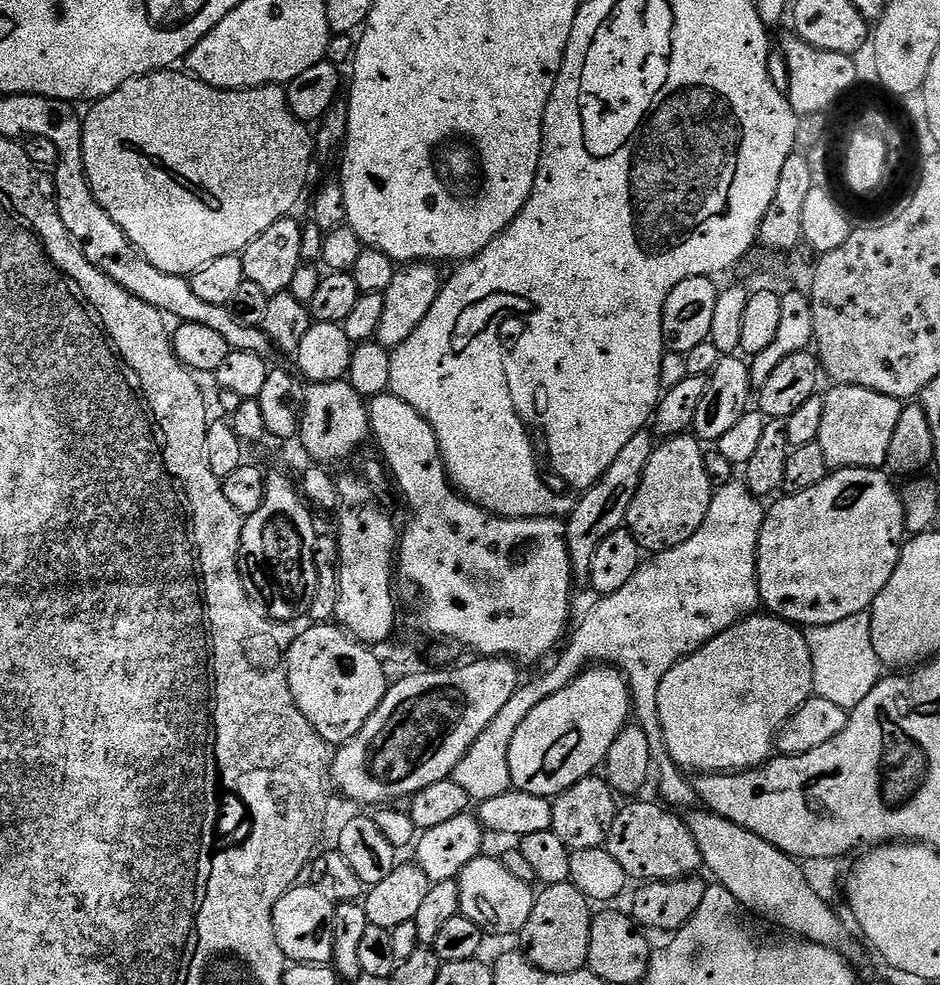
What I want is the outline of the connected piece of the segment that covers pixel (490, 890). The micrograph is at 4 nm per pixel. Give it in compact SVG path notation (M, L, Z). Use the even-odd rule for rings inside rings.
M482 854L470 866L460 871L460 915L470 918L485 934L492 932L496 936L512 936L523 933L526 922L534 910L537 893L533 885L522 882L506 870L499 859L491 860L488 854Z

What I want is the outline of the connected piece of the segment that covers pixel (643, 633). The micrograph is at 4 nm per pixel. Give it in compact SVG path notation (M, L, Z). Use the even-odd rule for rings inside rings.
M733 482L730 484L721 484L713 491L712 501L710 502L710 510L706 510L706 519L702 521L702 526L698 526L698 530L694 534L690 534L690 538L686 538L686 542L682 542L682 546L671 548L665 552L655 553L651 558L645 559L639 570L634 574L634 578L630 578L630 582L626 582L626 586L622 586L622 590L618 590L614 594L597 599L597 604L592 604L588 608L588 613L580 620L580 625L571 629L570 635L567 637L566 643L563 645L562 651L559 653L560 661L549 670L545 676L540 676L537 680L532 680L529 684L521 683L514 698L510 698L510 702L506 702L506 706L502 706L502 714L498 714L498 718L494 718L494 722L490 722L490 726L486 726L486 730L482 730L482 734L478 734L478 738L474 742L474 746L470 746L470 750L466 754L466 758L462 758L462 762L458 762L458 766L453 770L451 779L466 792L472 802L481 802L496 798L498 795L506 794L512 788L512 779L510 778L510 742L514 738L514 734L518 730L518 726L522 726L522 722L526 722L526 714L530 714L530 710L534 710L534 706L538 706L538 702L542 702L546 698L550 698L554 694L558 694L558 690L562 690L574 680L583 674L584 669L589 667L593 662L599 662L604 666L617 668L624 675L628 682L628 691L632 693L632 712L634 713L635 723L640 725L643 732L657 732L662 730L662 722L658 718L658 686L662 686L662 678L670 671L674 665L683 660L685 656L693 656L702 646L706 646L706 642L710 642L718 634L722 634L726 630L730 630L730 626L734 626L738 622L742 622L747 616L757 615L758 609L761 607L760 587L758 586L758 578L756 577L756 551L758 550L758 538L762 530L762 522L766 511L765 505L757 497L752 495L750 489L743 482Z

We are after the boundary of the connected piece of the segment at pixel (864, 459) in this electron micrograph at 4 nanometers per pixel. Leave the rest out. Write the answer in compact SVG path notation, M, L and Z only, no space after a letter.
M837 384L823 393L822 430L818 430L816 443L822 446L829 470L838 468L883 469L890 454L890 441L898 427L898 418L904 404L886 394L866 390L862 386Z

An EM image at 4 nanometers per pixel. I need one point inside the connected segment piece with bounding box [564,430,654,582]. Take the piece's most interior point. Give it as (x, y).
(601, 511)

